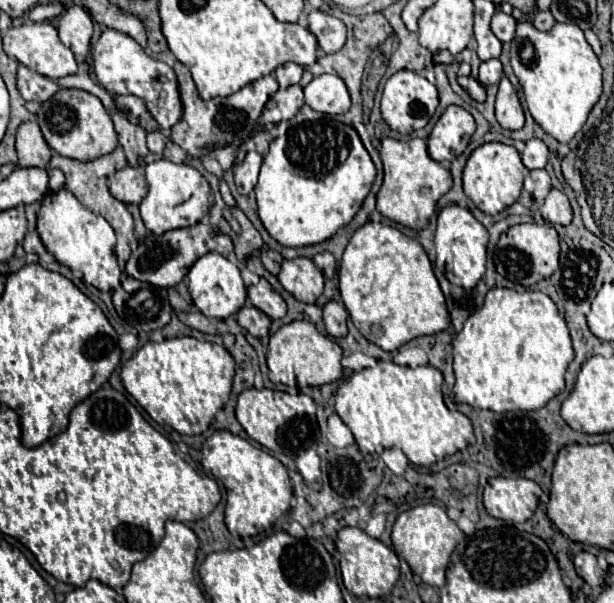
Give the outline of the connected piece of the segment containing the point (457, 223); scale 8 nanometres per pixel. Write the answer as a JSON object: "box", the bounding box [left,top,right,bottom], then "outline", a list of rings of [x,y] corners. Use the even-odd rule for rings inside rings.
{"box":[434,203,488,289],"outline":[[[448,203],[444,209],[438,213],[438,225],[434,233],[434,243],[436,248],[435,264],[438,261],[438,267],[444,267],[444,275],[452,285],[472,289],[480,281],[480,277],[486,271],[486,243],[488,243],[488,231],[476,217],[460,207]]]}

